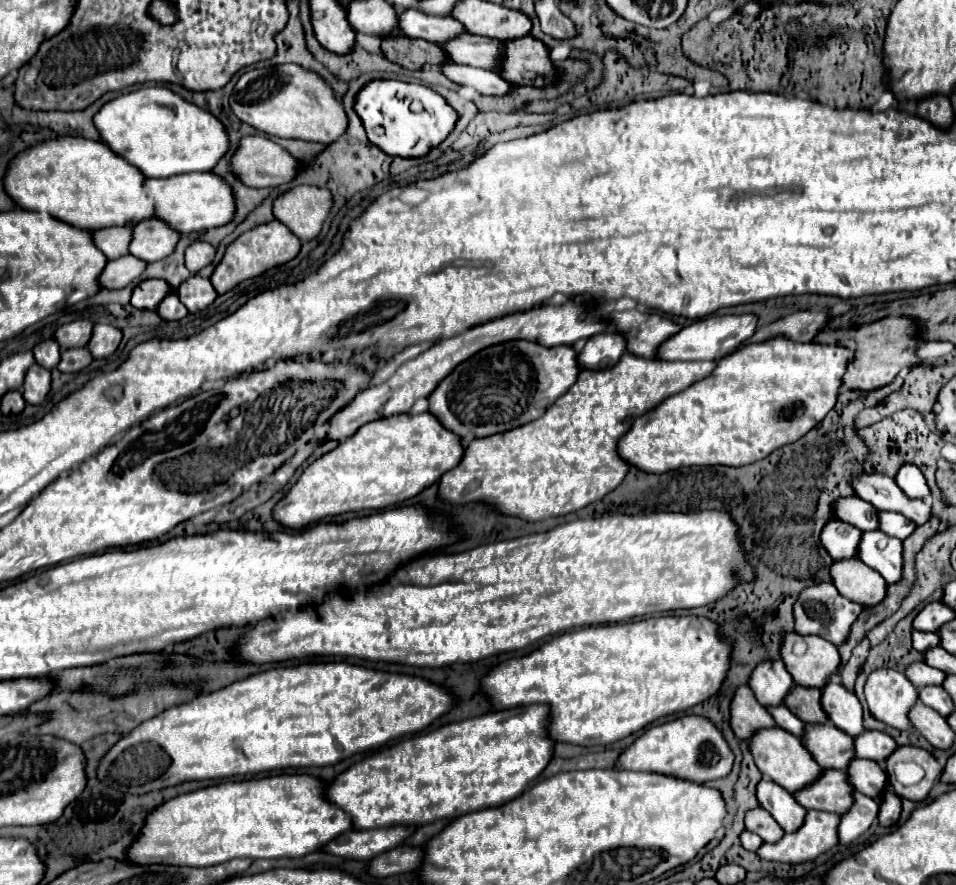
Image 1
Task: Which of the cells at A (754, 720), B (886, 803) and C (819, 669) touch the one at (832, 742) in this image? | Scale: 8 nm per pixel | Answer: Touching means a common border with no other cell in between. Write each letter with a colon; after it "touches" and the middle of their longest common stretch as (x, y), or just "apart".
A: apart
B: apart
C: apart

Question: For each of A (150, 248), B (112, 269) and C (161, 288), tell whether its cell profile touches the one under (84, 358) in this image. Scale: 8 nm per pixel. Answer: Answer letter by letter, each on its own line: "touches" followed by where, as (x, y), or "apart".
A: apart
B: apart
C: apart

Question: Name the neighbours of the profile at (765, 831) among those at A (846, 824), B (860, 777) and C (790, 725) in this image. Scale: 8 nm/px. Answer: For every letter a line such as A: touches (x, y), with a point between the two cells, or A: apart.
A: apart
B: apart
C: apart

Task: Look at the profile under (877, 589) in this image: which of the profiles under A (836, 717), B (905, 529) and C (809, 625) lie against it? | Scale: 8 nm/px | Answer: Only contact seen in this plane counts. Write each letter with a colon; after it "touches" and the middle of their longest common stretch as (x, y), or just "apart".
A: apart
B: apart
C: touches (845, 596)

